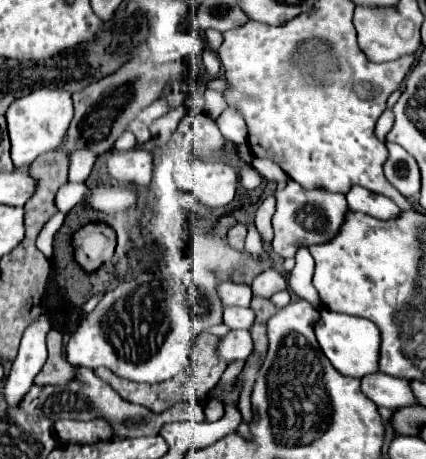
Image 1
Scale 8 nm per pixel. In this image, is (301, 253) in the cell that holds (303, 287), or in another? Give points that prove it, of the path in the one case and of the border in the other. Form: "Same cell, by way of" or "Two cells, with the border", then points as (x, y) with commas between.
Same cell, by way of (303, 270)

